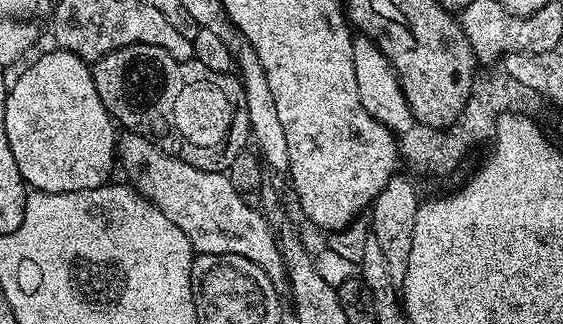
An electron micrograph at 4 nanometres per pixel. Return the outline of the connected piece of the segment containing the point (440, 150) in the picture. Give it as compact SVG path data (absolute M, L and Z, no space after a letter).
M499 69L496 73L480 78L471 91L469 101L465 109L450 125L438 130L436 127L427 126L424 123L414 122L412 127L401 133L398 138L400 156L415 167L430 171L435 175L447 175L455 170L466 155L469 145L483 137L490 138L495 128L496 121L506 114L518 114L526 112L529 105L538 102L539 96L528 86L522 85L521 81L505 75Z

